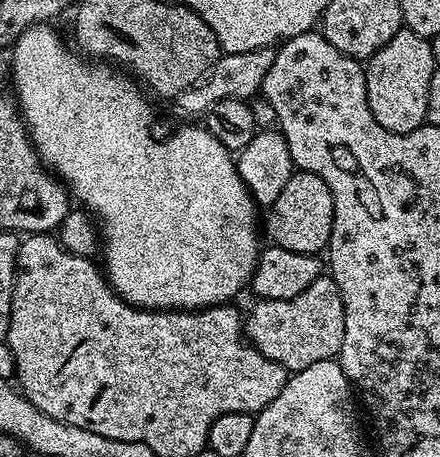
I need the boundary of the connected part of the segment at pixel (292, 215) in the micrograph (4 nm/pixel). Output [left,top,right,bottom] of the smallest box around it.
[267,170,333,254]

